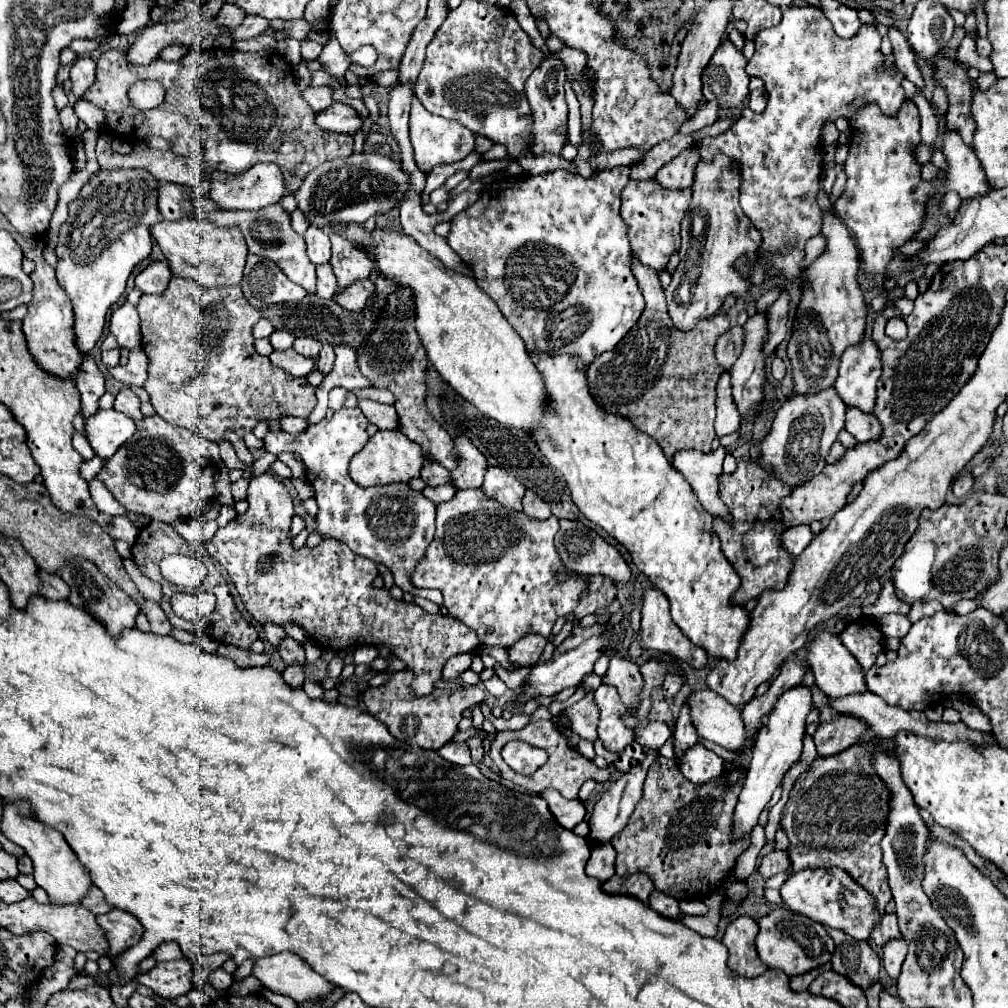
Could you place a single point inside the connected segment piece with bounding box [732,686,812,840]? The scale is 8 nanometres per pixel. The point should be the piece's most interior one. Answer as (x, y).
(779, 742)

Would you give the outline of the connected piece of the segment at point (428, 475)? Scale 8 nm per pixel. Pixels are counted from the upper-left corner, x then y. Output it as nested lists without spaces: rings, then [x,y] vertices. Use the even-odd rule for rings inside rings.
[[[425,460],[420,477],[428,486],[451,484],[451,473],[436,461]]]

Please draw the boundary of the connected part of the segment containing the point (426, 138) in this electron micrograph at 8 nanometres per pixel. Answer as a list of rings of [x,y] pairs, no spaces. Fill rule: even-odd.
[[[418,98],[412,100],[412,112],[410,112],[410,140],[412,140],[412,148],[414,148],[414,158],[416,158],[416,166],[428,174],[434,166],[438,164],[452,164],[452,162],[460,162],[464,160],[470,152],[474,152],[474,134],[464,128],[460,122],[452,122],[440,116],[430,114]]]

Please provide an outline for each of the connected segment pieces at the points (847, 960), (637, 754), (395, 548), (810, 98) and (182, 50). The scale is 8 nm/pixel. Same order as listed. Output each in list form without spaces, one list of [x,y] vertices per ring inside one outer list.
[[[828,930],[828,934],[836,942],[836,950],[832,954],[832,970],[846,976],[852,984],[862,990],[868,990],[868,984],[876,984],[880,978],[880,958],[870,948],[868,942],[856,942],[844,932]]]
[[[600,740],[594,742],[594,750],[596,750],[598,756],[606,758],[610,770],[612,770],[612,772],[618,772],[618,774],[624,774],[624,772],[628,772],[630,768],[638,766],[638,764],[646,758],[646,752],[648,752],[648,750],[646,750],[644,746],[640,746],[638,742],[632,742],[624,752],[612,754],[612,752],[608,752],[608,750],[602,746]]]
[[[342,408],[334,412],[332,420],[310,424],[298,436],[286,432],[268,432],[264,438],[264,450],[272,454],[290,450],[302,456],[302,462],[308,468],[308,482],[314,488],[314,498],[318,504],[314,530],[322,536],[322,540],[334,538],[344,542],[352,552],[384,564],[392,572],[394,584],[404,592],[428,598],[442,606],[440,590],[420,590],[410,582],[410,572],[434,540],[436,504],[404,482],[362,488],[348,476],[348,464],[352,456],[360,452],[370,438],[366,434],[366,426],[368,420],[358,408]]]
[[[790,6],[788,10],[784,10],[782,22],[780,22],[776,28],[762,28],[762,30],[756,34],[756,40],[754,40],[754,42],[756,42],[756,52],[754,52],[754,56],[748,60],[746,72],[748,72],[748,74],[754,74],[754,76],[758,76],[758,78],[764,80],[766,92],[768,92],[768,96],[770,96],[766,110],[760,112],[760,114],[756,114],[756,112],[752,112],[752,110],[742,110],[740,120],[738,120],[728,132],[724,132],[724,134],[720,134],[720,136],[716,136],[716,138],[704,138],[704,140],[700,142],[700,148],[698,148],[698,150],[700,150],[700,156],[702,156],[702,158],[708,158],[708,160],[712,160],[712,156],[714,156],[716,152],[722,152],[722,154],[726,154],[726,156],[730,156],[730,158],[742,162],[740,206],[742,206],[744,214],[746,214],[746,216],[756,224],[756,228],[762,232],[762,244],[760,244],[758,252],[760,252],[762,262],[766,262],[766,266],[768,266],[768,268],[766,268],[766,276],[776,276],[776,278],[780,278],[780,280],[790,280],[790,278],[794,278],[794,276],[800,272],[800,264],[802,264],[802,258],[804,258],[804,244],[806,244],[806,240],[810,240],[812,236],[816,236],[816,234],[820,232],[820,206],[818,206],[818,202],[816,202],[816,194],[818,194],[818,190],[820,190],[820,174],[822,174],[822,146],[820,146],[820,132],[822,132],[822,126],[824,126],[826,122],[834,122],[838,116],[848,116],[848,118],[850,118],[850,116],[856,114],[862,106],[872,104],[872,102],[876,102],[884,114],[888,114],[888,116],[896,114],[896,112],[900,110],[902,102],[906,100],[904,90],[902,90],[902,86],[900,86],[900,82],[904,80],[904,76],[902,76],[896,68],[886,68],[886,66],[884,66],[884,54],[880,52],[880,42],[882,42],[882,38],[880,38],[878,30],[876,30],[874,26],[862,26],[860,32],[858,32],[858,36],[854,36],[852,40],[844,40],[844,38],[836,36],[836,32],[834,32],[832,24],[828,22],[828,18],[826,18],[818,8],[812,8],[812,6],[802,6],[802,8],[800,8],[800,6]]]
[[[170,44],[170,46],[166,46],[166,48],[160,52],[160,58],[162,58],[162,60],[168,60],[168,62],[180,60],[188,50],[190,50],[188,46],[182,46],[182,44]]]

